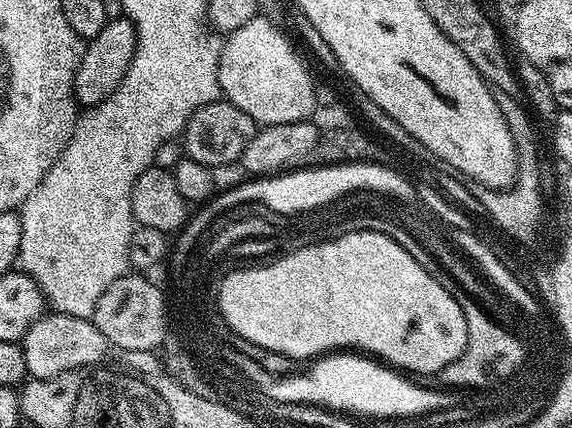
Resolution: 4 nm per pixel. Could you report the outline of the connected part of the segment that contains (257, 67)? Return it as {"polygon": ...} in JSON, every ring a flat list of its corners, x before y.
{"polygon":[[264,16,248,20,224,39,219,60,219,84,224,101,235,104,235,108,243,108,243,112,247,112,247,116,251,116,261,126,307,122,318,109,313,91,315,78,309,75,308,68,293,51,288,36,277,25,276,21]]}

